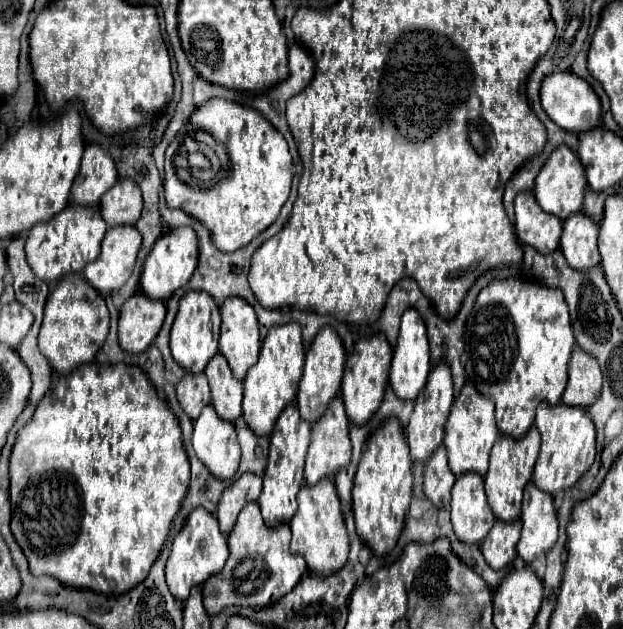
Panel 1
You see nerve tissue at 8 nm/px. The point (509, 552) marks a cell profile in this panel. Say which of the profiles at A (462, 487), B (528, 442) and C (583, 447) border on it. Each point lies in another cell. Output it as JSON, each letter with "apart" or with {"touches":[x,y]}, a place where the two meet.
{"A":{"touches":[488,532]},"B":{"touches":[507,521]},"C":"apart"}

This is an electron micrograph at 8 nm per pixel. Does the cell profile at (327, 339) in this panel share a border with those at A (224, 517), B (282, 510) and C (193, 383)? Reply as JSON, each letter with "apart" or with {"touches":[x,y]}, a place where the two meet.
{"A":"apart","B":{"touches":[300,414]},"C":"apart"}

